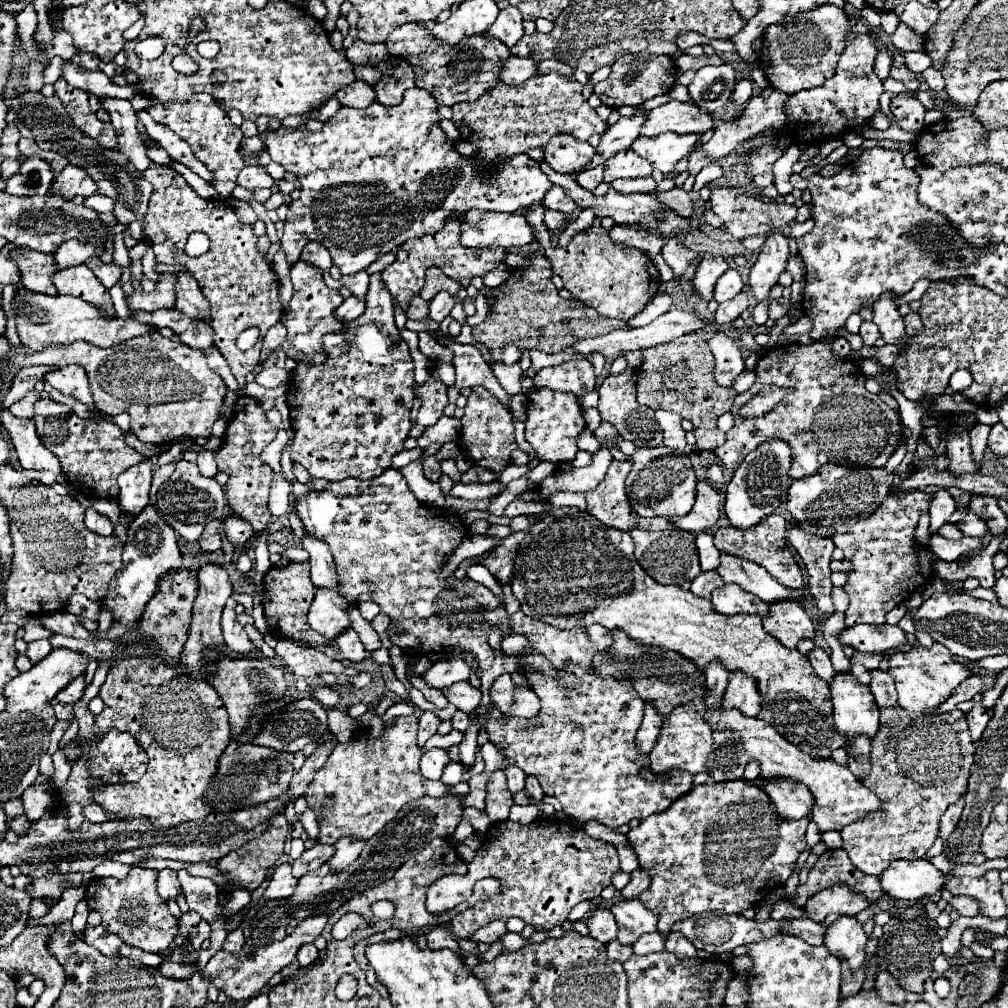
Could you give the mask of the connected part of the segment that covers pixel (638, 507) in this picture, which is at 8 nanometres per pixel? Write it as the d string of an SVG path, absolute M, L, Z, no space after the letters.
M643 447L631 455L633 469L625 481L627 497L631 507L641 517L673 517L673 515L687 515L693 507L697 495L697 477L693 465L685 453L677 453L669 447Z

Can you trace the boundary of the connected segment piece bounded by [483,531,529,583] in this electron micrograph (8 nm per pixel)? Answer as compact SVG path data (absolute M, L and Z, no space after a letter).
M517 531L509 537L505 537L501 541L501 545L497 545L491 551L491 557L483 561L483 565L495 575L495 579L499 583L509 583L513 577L513 565L515 565L515 557L521 545L521 539L525 539L525 535L529 535L529 531Z

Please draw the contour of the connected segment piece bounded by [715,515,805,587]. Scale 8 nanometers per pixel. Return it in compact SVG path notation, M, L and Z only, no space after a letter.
M769 515L761 523L757 523L757 527L751 529L737 529L733 525L721 527L715 531L715 547L721 553L743 557L753 563L761 563L773 577L781 579L781 583L785 583L787 587L805 587L805 577L785 543L785 525L787 523L781 515Z

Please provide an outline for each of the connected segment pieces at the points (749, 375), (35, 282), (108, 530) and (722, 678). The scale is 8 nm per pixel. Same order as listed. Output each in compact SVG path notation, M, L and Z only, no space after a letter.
M743 371L743 373L733 381L733 387L735 387L739 393L743 393L743 391L747 391L747 389L751 387L753 381L755 381L755 371Z
M19 247L15 249L15 253L11 253L11 257L13 257L13 263L19 267L21 287L29 291L37 291L37 293L49 293L49 295L57 293L53 283L49 283L51 271L57 269L53 265L51 255L43 255L33 249Z
M87 509L85 511L85 525L87 525L89 531L99 533L99 535L113 535L113 531L115 531L111 519L101 515L101 513L97 513L95 509Z
M713 659L705 669L705 677L707 677L705 685L709 687L709 691L713 691L713 703L717 703L717 699L721 699L719 695L725 693L729 671L725 671L725 667L721 667L719 659Z

